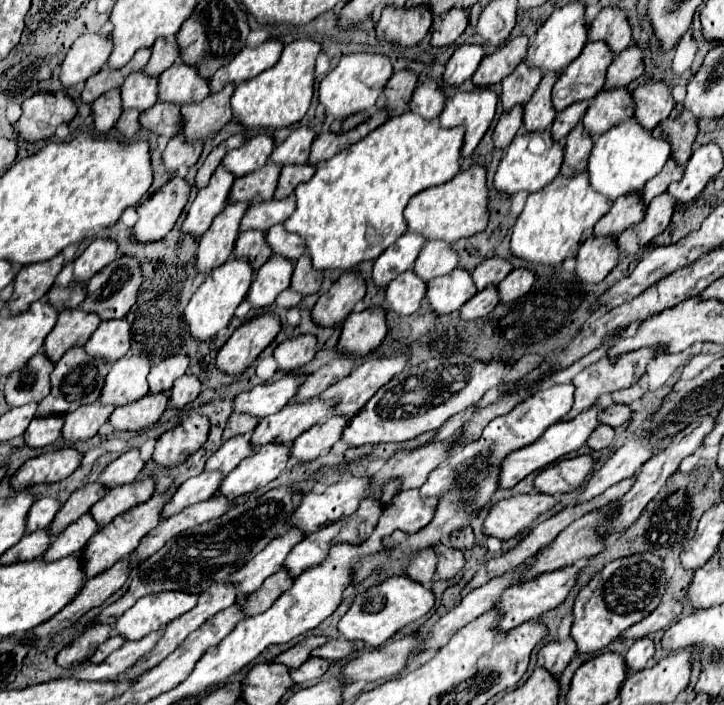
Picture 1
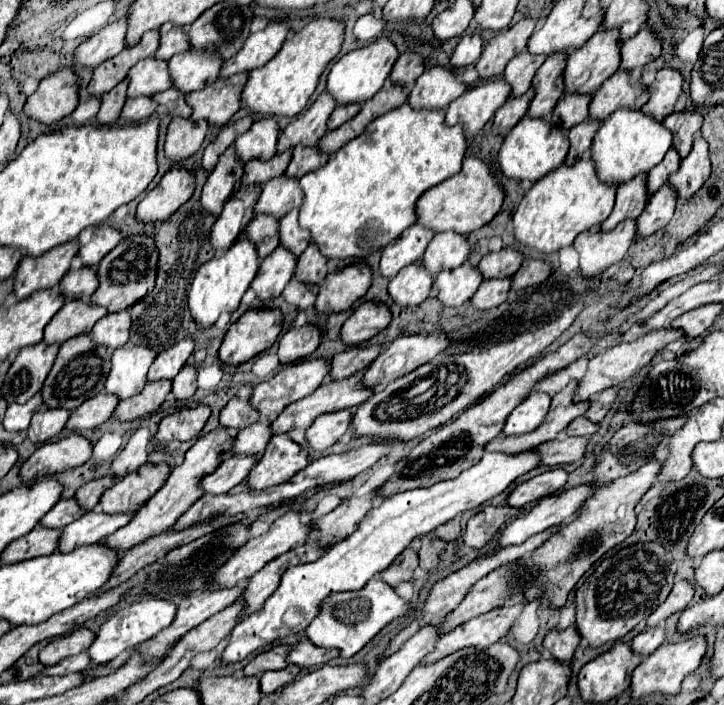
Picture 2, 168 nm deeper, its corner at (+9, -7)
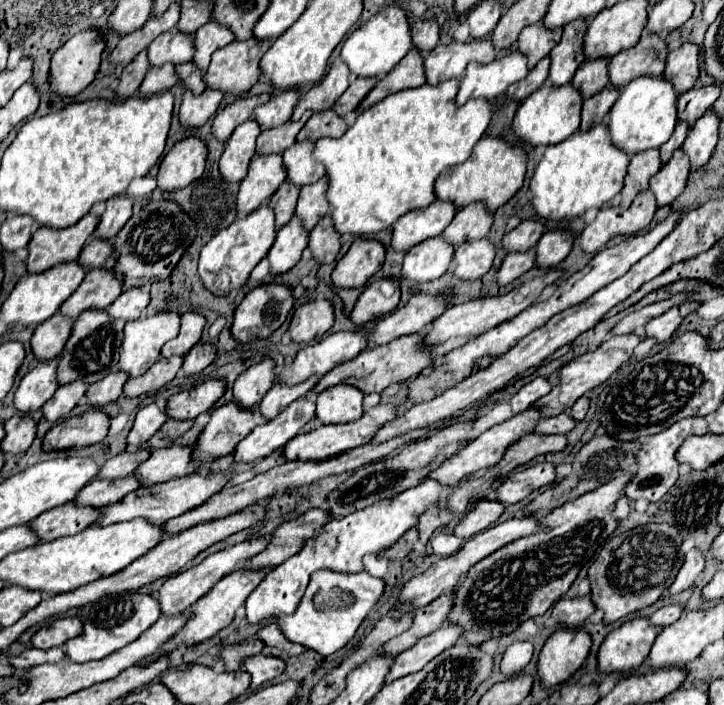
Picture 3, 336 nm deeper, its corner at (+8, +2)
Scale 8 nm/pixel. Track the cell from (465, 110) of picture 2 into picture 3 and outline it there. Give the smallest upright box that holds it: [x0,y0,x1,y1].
[456,51,528,105]

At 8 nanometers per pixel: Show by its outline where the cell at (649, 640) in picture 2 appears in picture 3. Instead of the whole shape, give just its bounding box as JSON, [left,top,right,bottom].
[648,605,684,627]

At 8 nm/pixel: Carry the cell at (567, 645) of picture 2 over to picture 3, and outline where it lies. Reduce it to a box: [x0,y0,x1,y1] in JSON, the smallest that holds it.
[552,595,596,629]

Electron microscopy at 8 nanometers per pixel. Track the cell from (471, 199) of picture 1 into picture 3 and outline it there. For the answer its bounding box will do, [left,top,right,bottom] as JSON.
[436,135,528,211]

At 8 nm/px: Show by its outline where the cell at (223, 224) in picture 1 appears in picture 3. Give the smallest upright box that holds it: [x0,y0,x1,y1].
[238,155,284,215]

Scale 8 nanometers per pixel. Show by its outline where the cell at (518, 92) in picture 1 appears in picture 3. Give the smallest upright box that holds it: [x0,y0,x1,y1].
[518,21,562,69]

